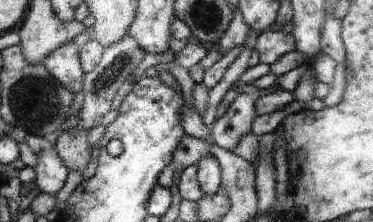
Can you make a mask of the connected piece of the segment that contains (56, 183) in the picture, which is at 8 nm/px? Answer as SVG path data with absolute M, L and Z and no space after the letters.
M22 133L26 144L38 155L34 166L36 186L41 192L55 196L62 190L69 170L53 148L53 140L36 133Z

